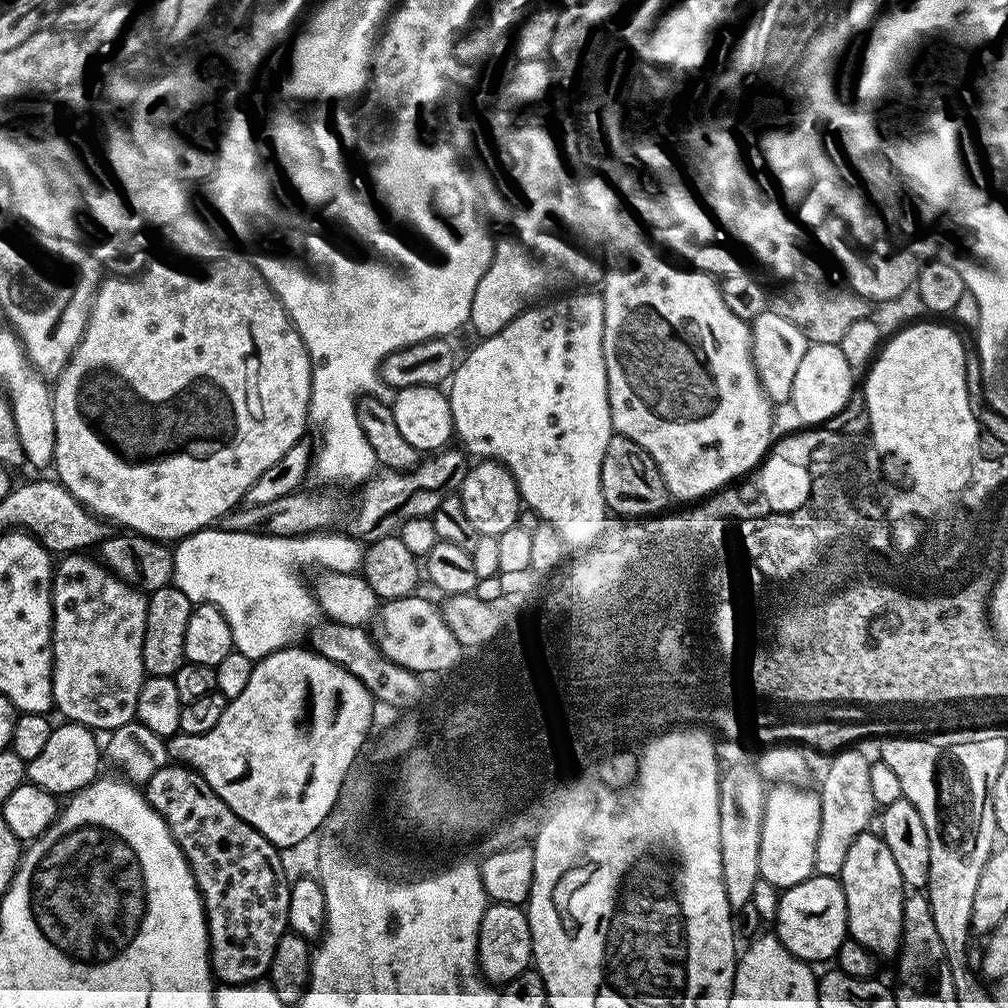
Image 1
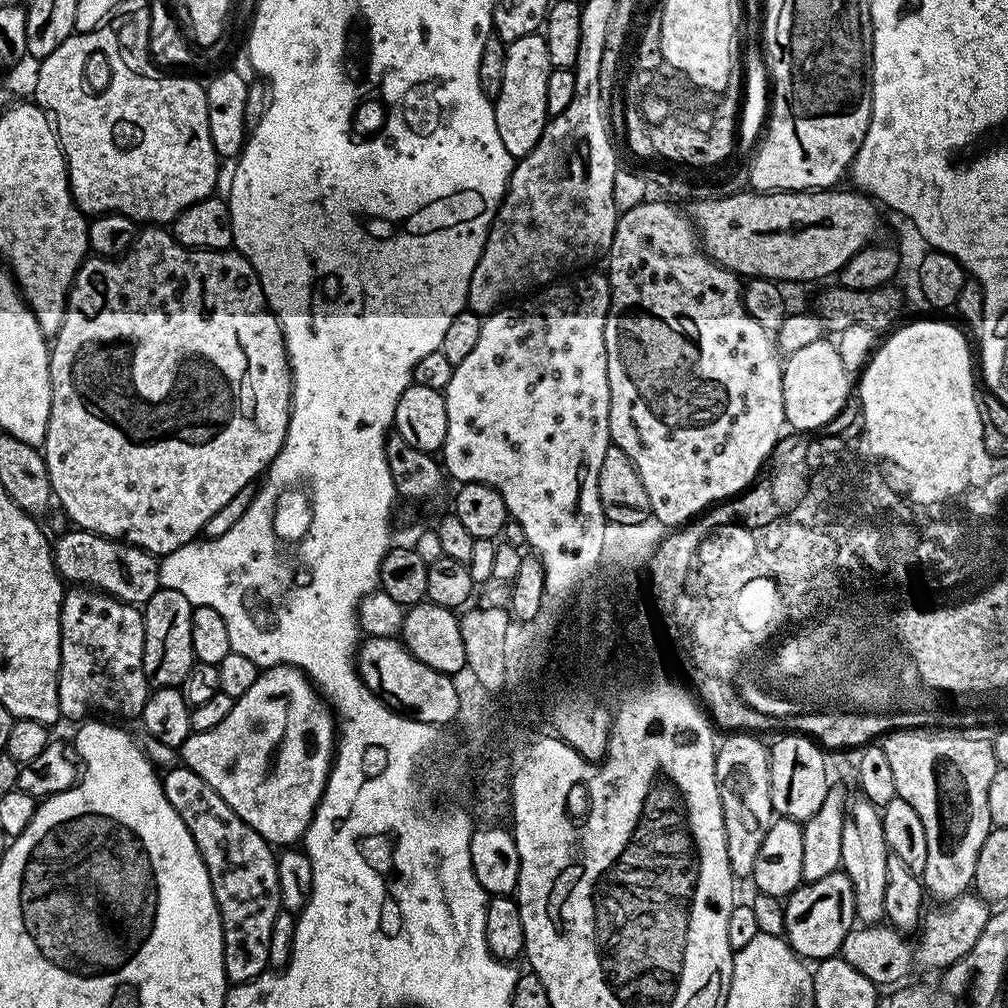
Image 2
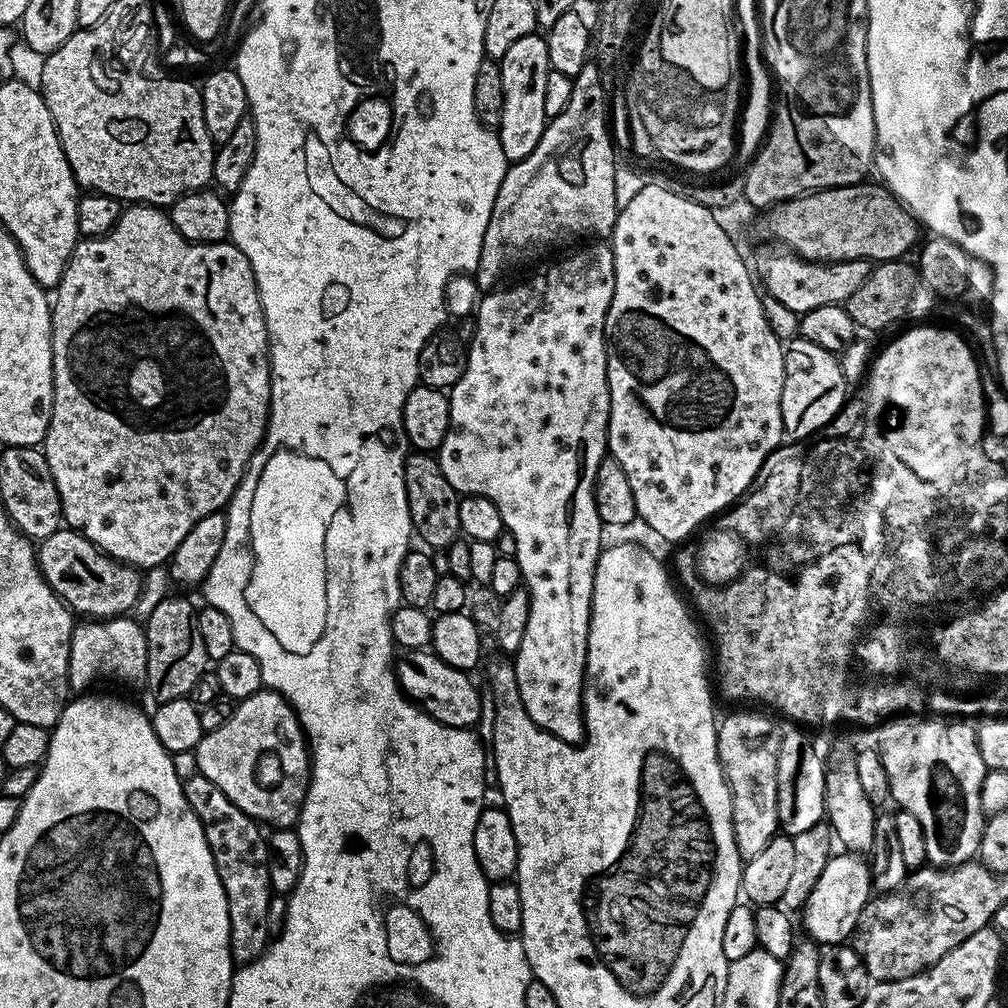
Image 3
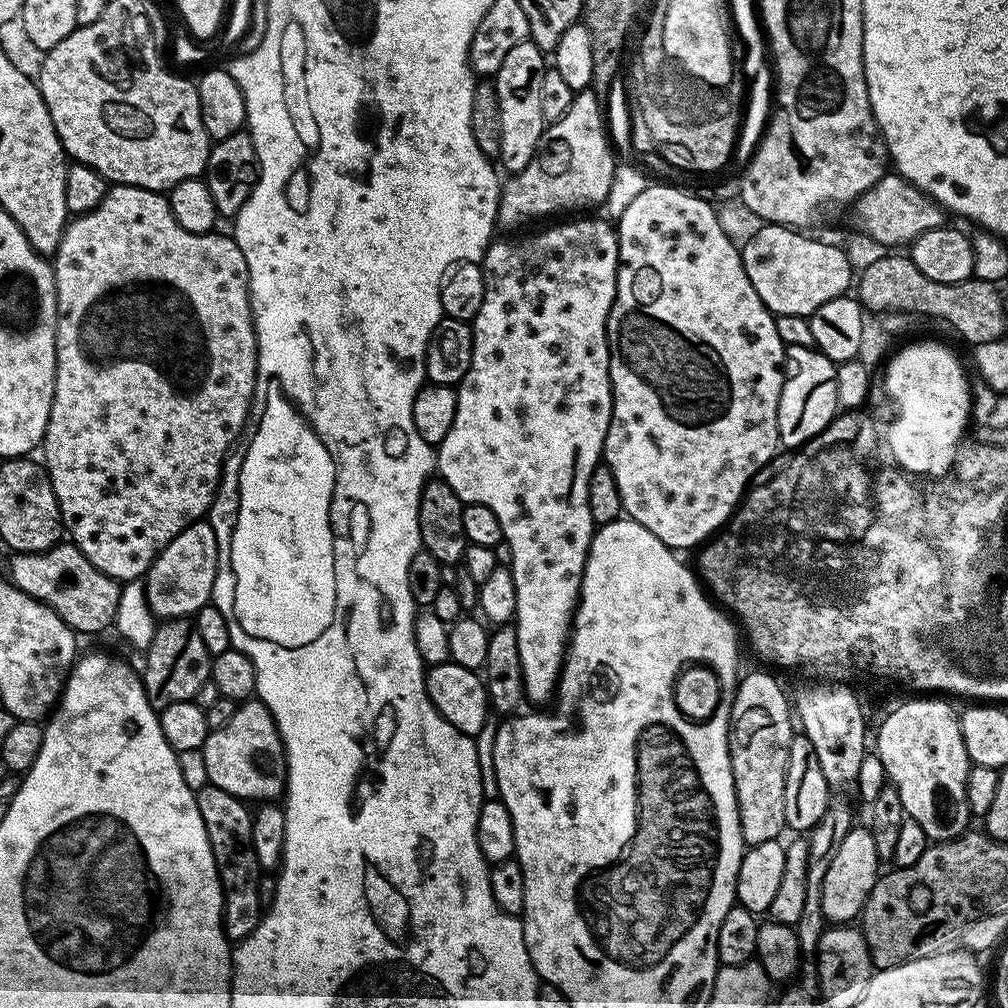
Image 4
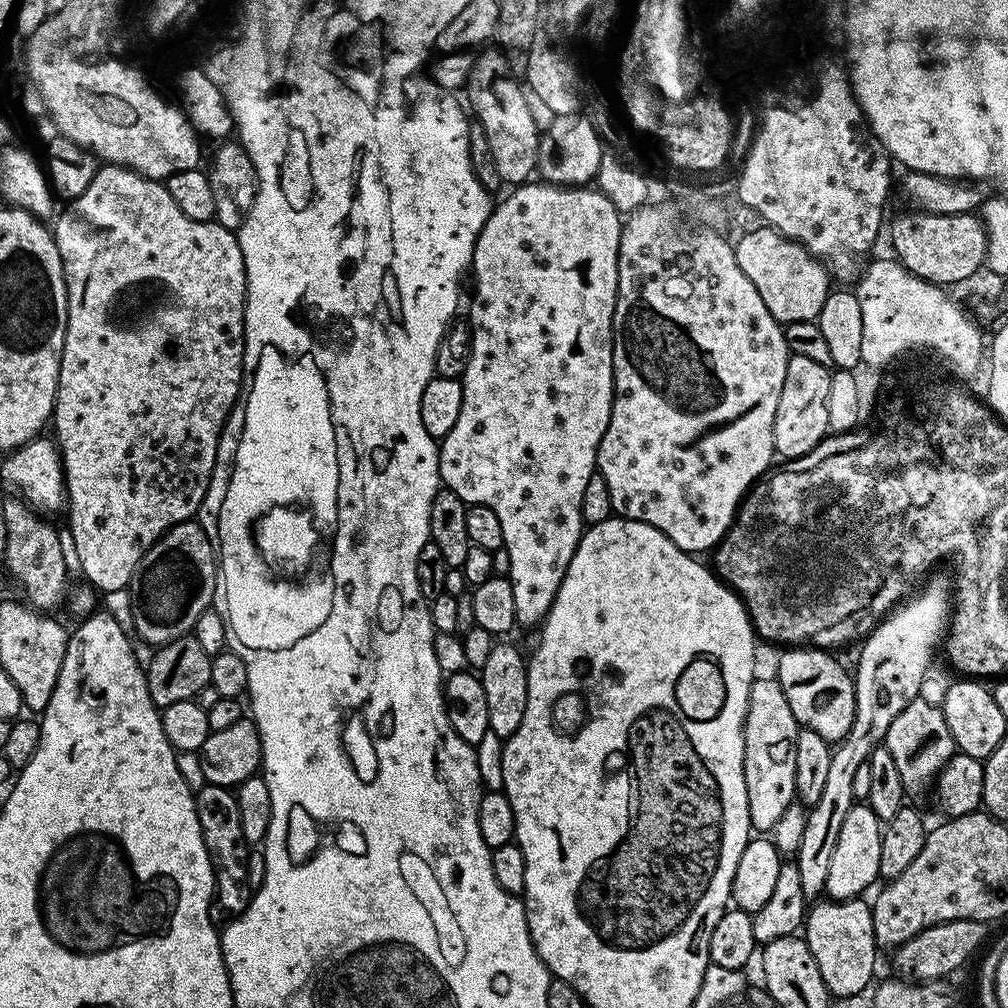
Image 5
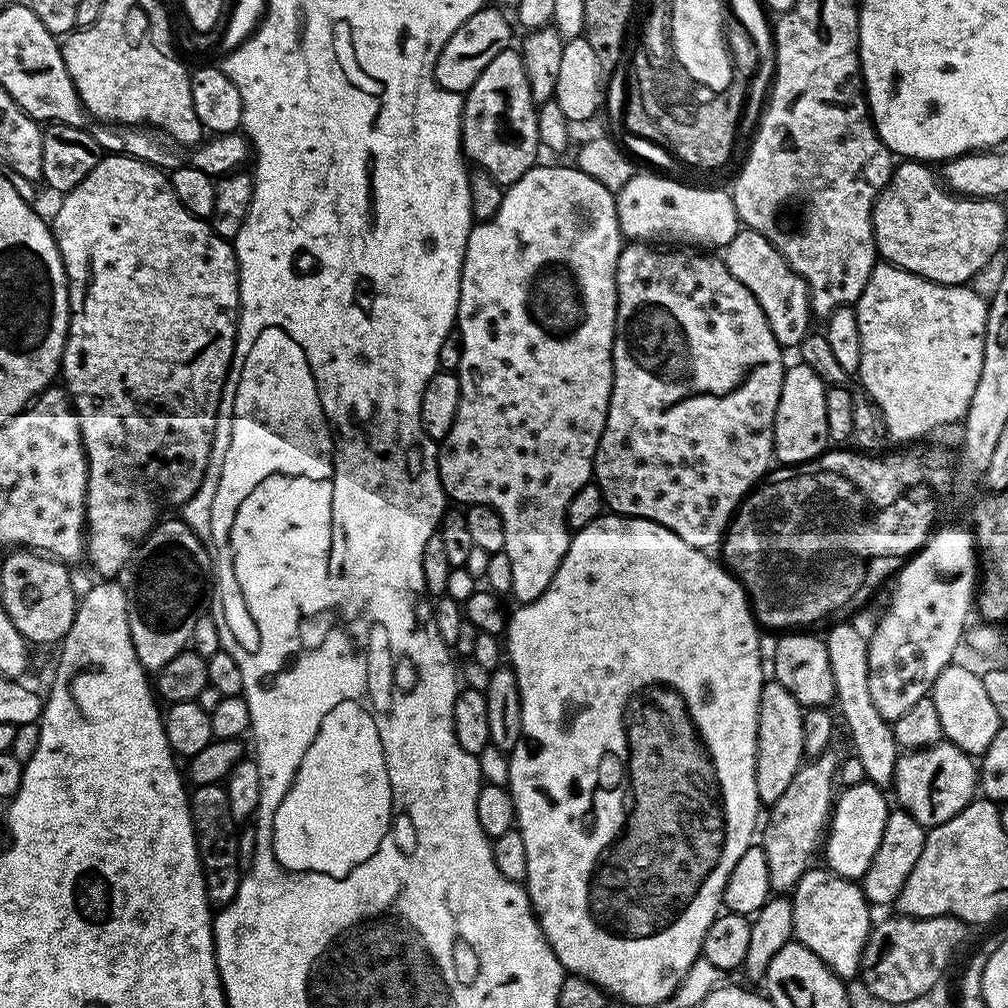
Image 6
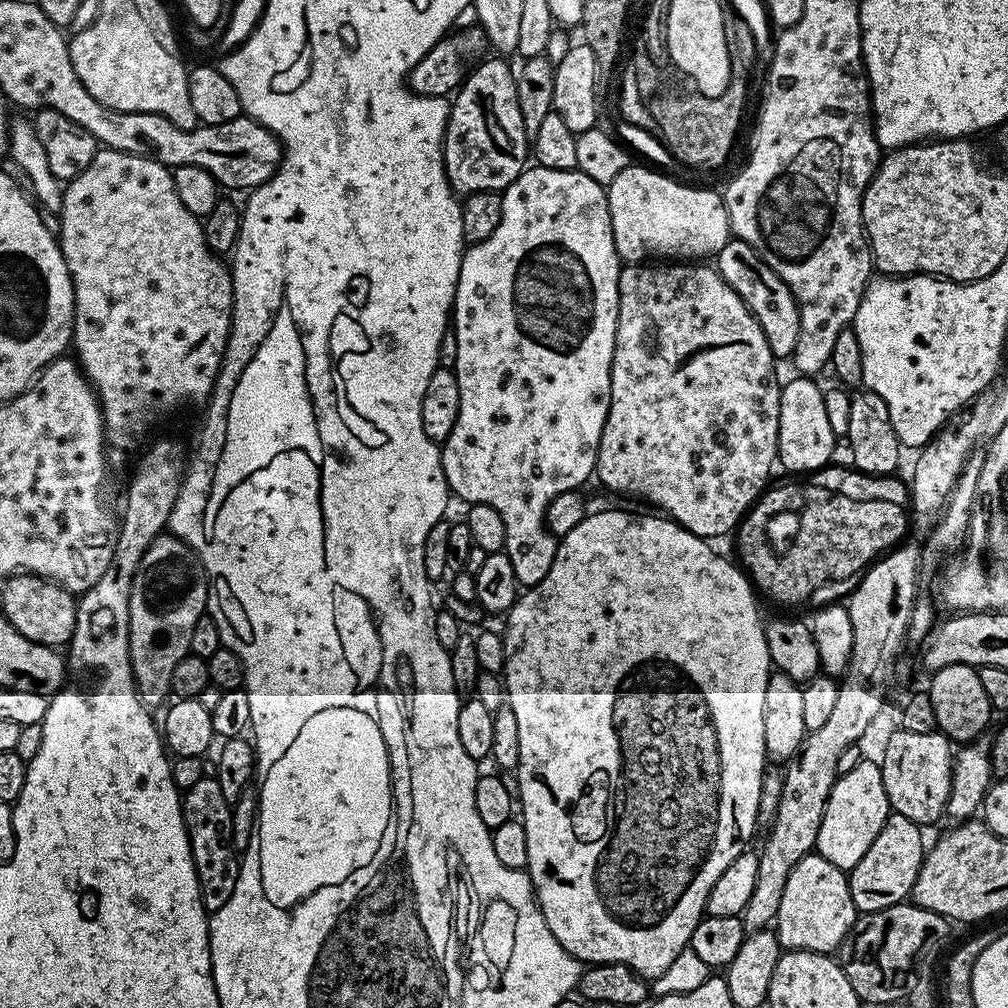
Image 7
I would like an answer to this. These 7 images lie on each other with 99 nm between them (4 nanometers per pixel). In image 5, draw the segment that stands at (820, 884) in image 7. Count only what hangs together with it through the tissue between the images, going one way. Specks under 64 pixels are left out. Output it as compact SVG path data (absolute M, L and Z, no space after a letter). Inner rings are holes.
M831 898L821 899L809 907L802 925L802 939L808 943L810 954L814 954L814 962L818 962L818 974L822 974L822 982L826 982L829 993L836 998L866 991L873 983L872 971L876 968L878 945L874 938L872 909L862 901L860 898L838 901Z

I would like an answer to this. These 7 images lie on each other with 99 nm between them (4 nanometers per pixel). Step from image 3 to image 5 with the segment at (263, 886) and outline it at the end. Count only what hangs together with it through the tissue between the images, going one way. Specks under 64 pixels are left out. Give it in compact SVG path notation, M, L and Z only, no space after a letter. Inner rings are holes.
M201 783L201 788L195 789L196 813L198 814L198 826L202 830L202 842L208 851L208 857L212 863L212 873L216 879L216 891L214 904L224 918L235 918L242 915L248 904L252 901L253 889L247 882L247 858L250 846L242 834L242 814L238 814L238 802L232 788L224 788L221 784Z

